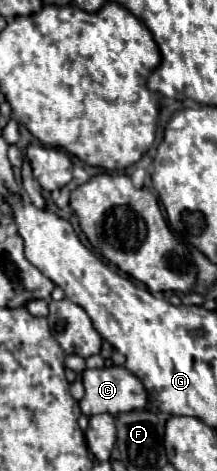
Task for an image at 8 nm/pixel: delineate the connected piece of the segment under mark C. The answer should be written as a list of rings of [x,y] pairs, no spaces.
[[[125,367],[87,369],[83,373],[85,397],[79,403],[83,415],[123,413],[143,409],[147,405],[147,391],[143,383]]]

